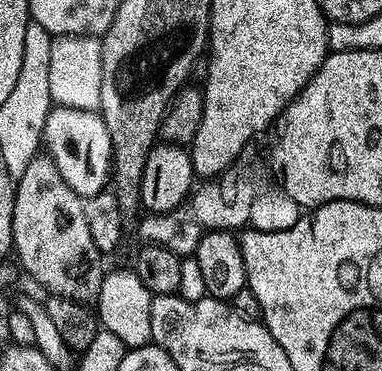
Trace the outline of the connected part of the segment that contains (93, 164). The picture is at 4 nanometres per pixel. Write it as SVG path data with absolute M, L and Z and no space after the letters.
M55 106L49 112L43 129L46 153L54 159L65 184L86 200L108 189L113 174L111 137L102 113Z

